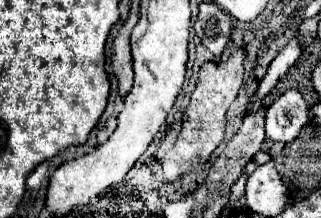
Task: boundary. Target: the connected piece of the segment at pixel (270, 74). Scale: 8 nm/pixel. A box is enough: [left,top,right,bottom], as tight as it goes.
[252,38,302,104]

